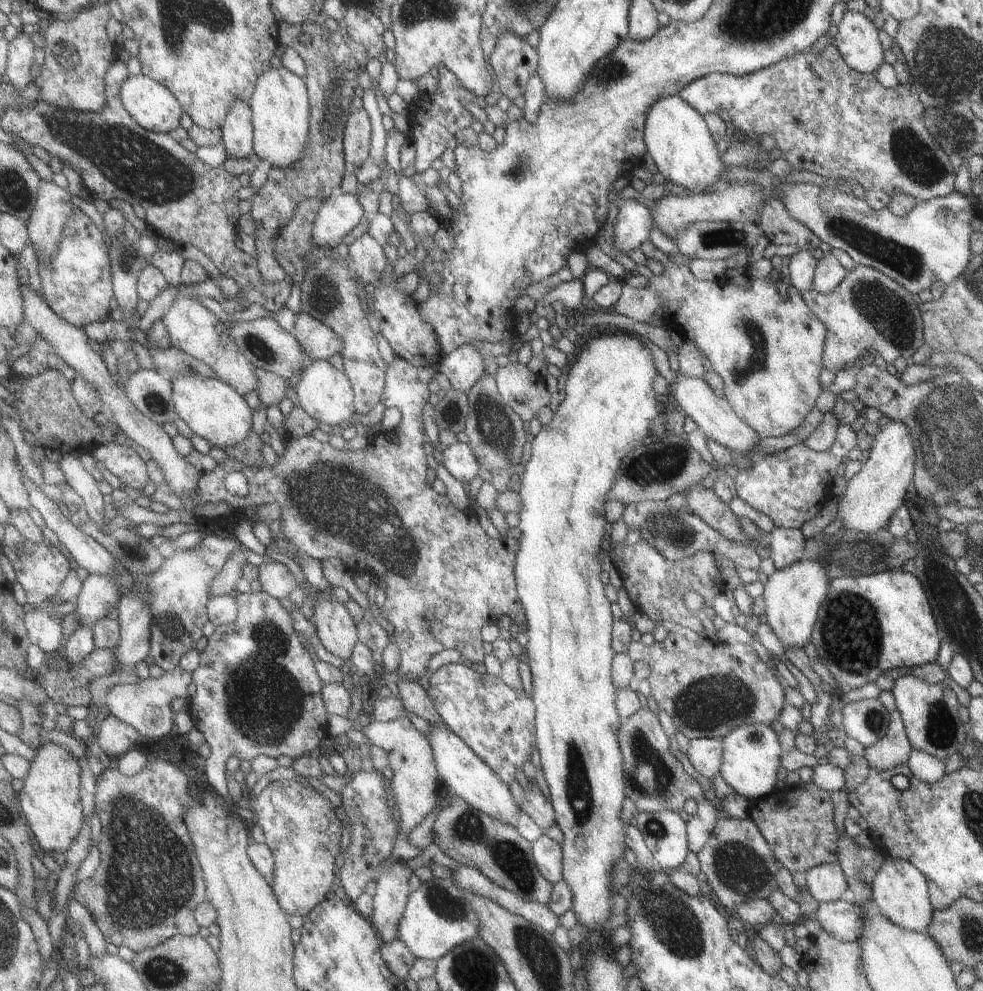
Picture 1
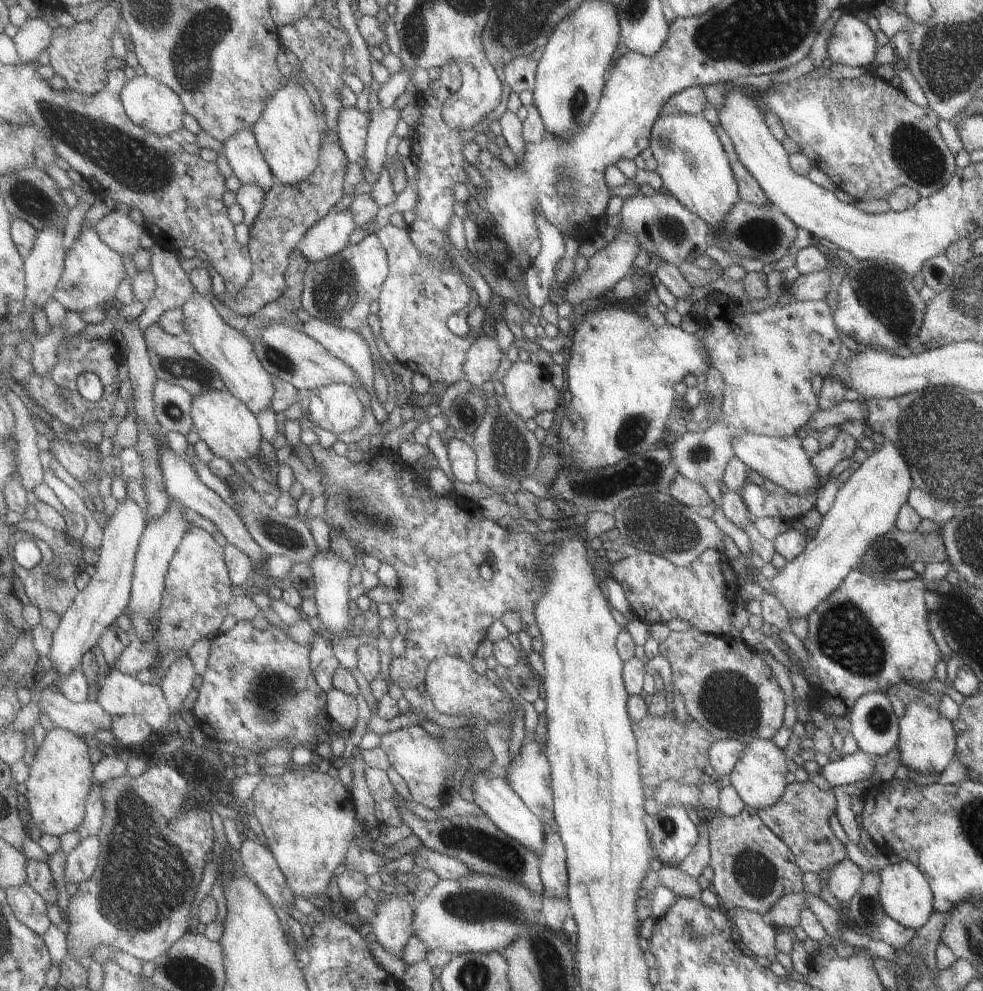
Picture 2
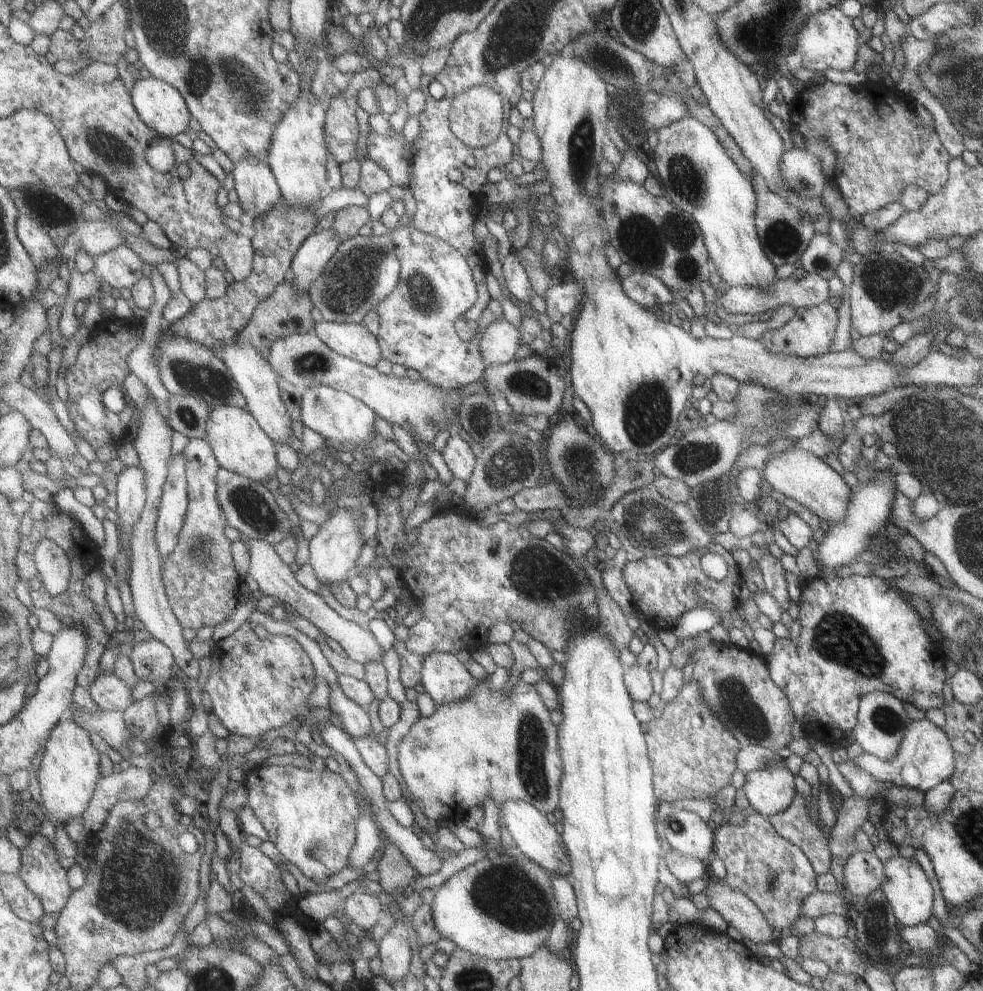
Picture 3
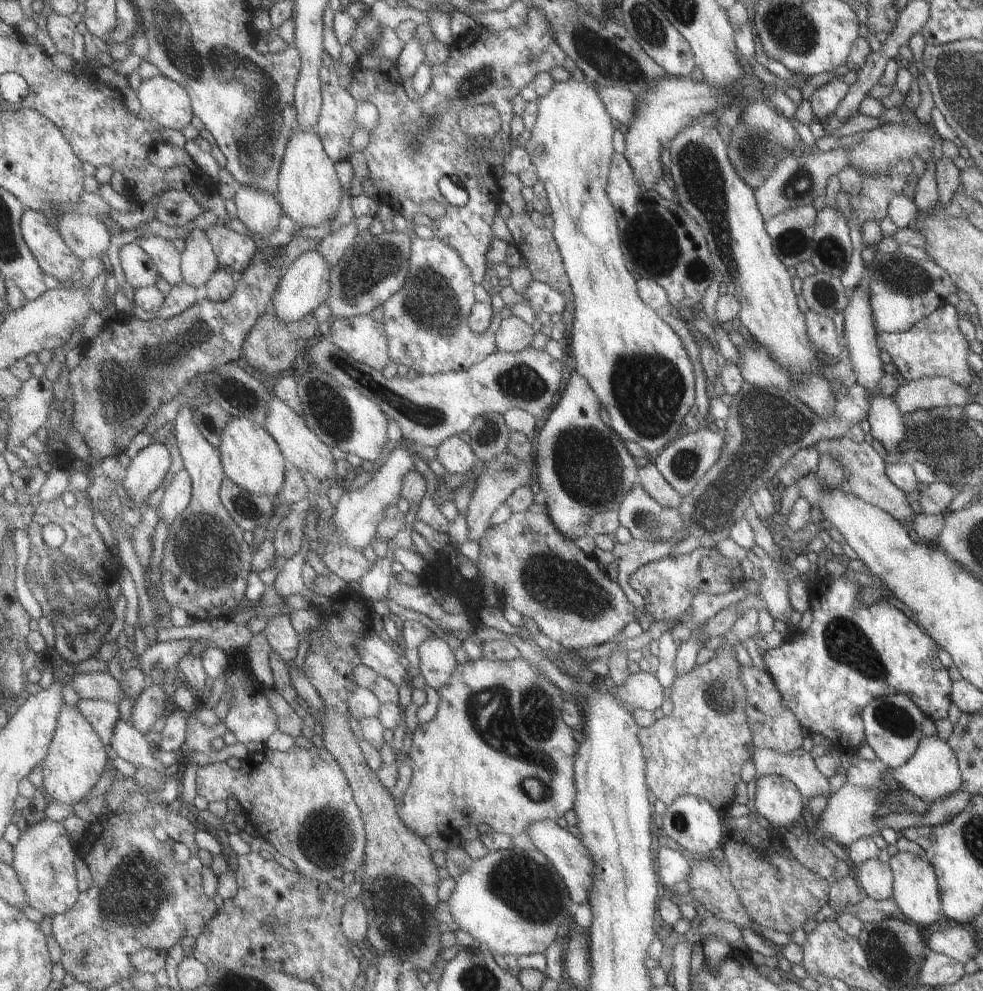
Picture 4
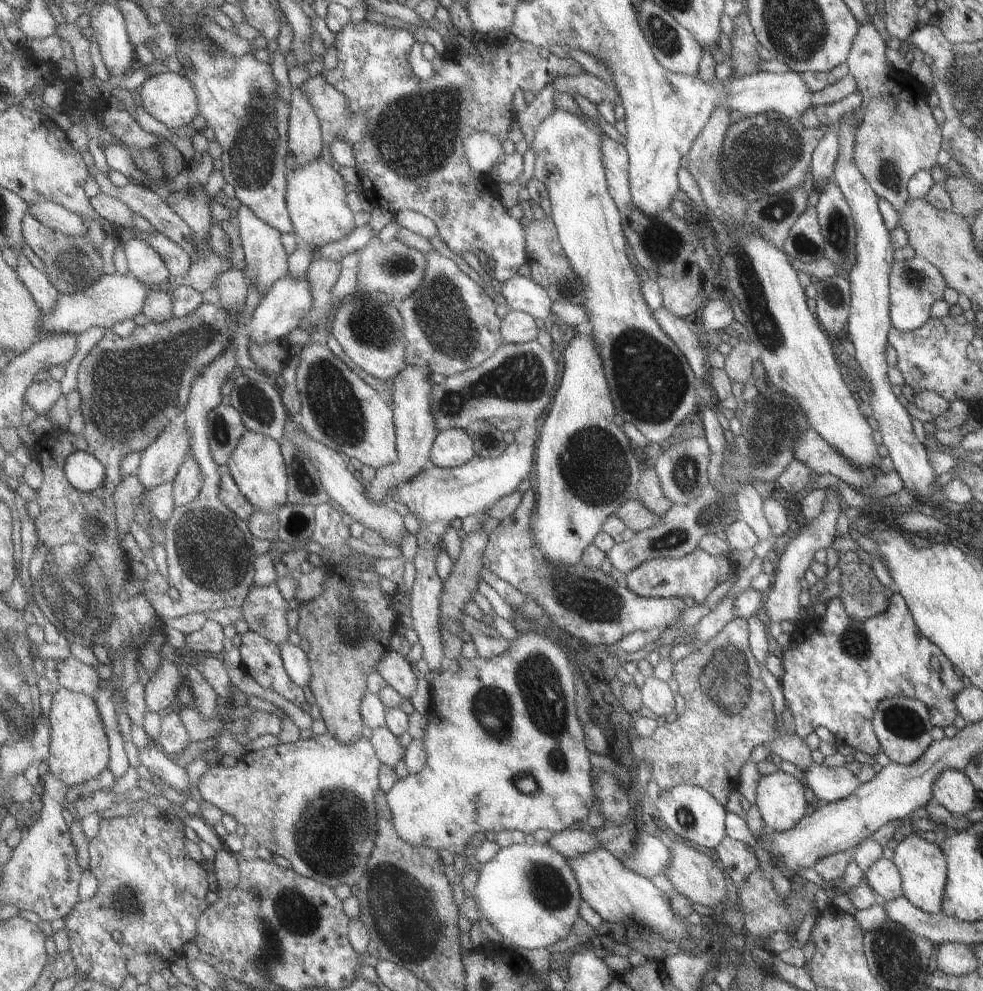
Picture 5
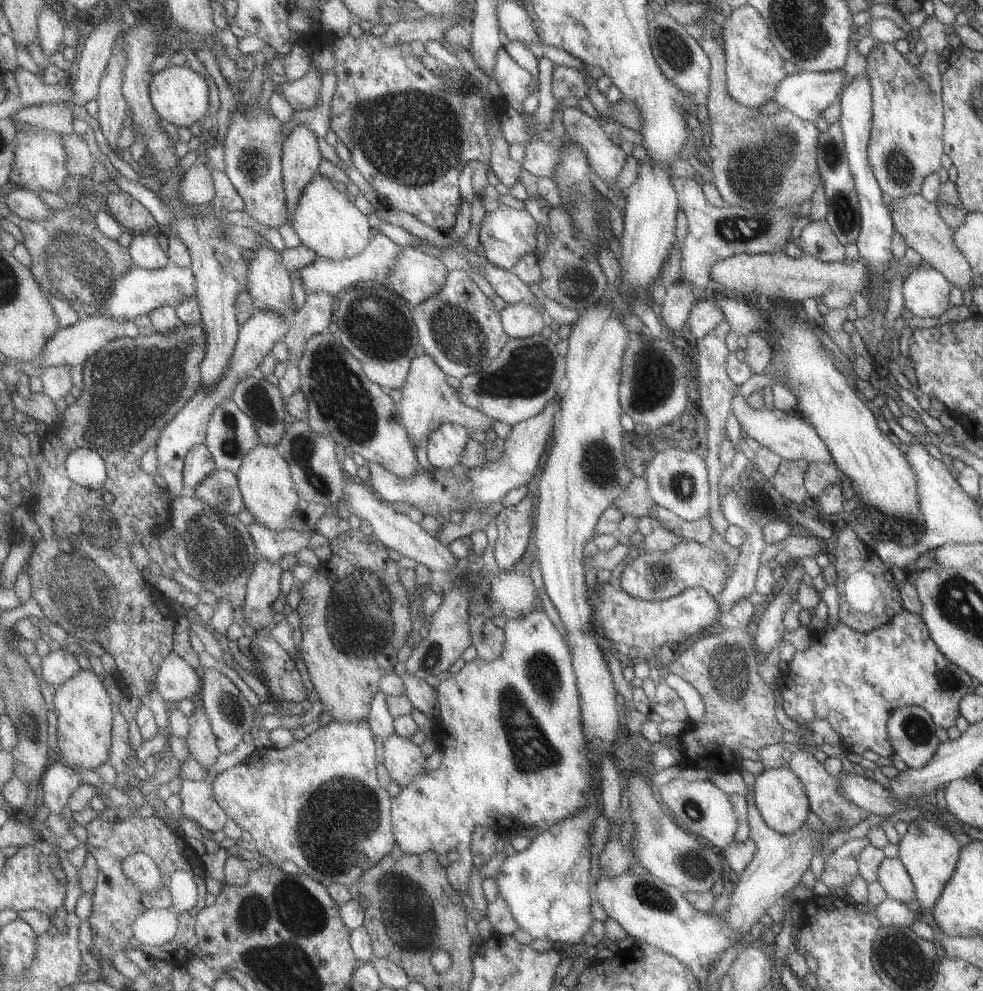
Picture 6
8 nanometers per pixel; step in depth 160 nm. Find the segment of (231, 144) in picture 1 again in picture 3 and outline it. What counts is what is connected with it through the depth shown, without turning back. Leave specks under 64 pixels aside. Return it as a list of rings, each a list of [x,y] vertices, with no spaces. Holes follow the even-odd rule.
[[[253,154],[243,156],[239,162],[235,162],[232,174],[234,176],[236,192],[239,194],[239,198],[241,198],[240,206],[243,212],[252,216],[253,219],[267,214],[281,198],[284,198],[278,180],[274,172],[271,171],[271,166],[268,162],[263,162],[261,158],[253,156]]]

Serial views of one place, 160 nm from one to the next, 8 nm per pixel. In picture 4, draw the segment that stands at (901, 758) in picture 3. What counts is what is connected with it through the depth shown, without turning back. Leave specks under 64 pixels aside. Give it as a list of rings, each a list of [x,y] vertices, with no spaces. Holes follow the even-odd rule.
[[[922,736],[915,752],[901,765],[886,771],[898,782],[899,788],[914,794],[916,797],[931,801],[945,799],[960,790],[962,780],[956,763],[955,755],[943,741],[935,736]]]

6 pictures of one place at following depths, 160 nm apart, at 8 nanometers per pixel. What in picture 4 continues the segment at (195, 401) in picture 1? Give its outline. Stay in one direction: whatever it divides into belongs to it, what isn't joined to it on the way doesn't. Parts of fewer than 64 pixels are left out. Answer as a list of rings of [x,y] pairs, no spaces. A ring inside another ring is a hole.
[[[232,416],[223,431],[222,444],[218,449],[226,476],[250,493],[276,498],[286,484],[286,456],[273,435],[262,424]]]

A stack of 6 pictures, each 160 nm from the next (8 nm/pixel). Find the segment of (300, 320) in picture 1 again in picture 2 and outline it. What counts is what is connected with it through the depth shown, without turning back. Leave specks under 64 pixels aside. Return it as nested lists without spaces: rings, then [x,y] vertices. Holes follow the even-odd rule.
[[[311,318],[305,322],[300,331],[313,338],[315,342],[319,342],[321,346],[325,346],[329,354],[343,360],[347,366],[351,366],[359,374],[359,378],[363,382],[363,389],[369,396],[376,422],[381,424],[385,421],[387,413],[378,403],[373,389],[375,358],[373,358],[373,352],[371,352],[371,346],[367,344],[367,340],[353,330],[323,322],[317,318]]]

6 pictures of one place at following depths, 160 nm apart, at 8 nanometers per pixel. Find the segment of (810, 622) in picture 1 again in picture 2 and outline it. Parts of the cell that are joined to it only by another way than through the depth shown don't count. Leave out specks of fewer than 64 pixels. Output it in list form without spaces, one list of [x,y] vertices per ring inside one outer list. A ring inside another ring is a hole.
[[[884,440],[881,445],[876,446],[872,453],[868,453],[867,459],[859,464],[857,470],[845,482],[839,484],[829,510],[823,514],[815,536],[806,543],[805,548],[795,558],[789,560],[785,566],[779,568],[779,572],[774,578],[761,578],[761,575],[757,574],[759,587],[763,588],[763,591],[769,592],[773,598],[777,598],[777,602],[783,606],[789,619],[807,618],[807,614],[814,610],[819,602],[828,598],[831,592],[837,588],[839,582],[852,569],[855,569],[855,564],[859,562],[859,558],[863,556],[867,546],[874,542],[875,538],[879,538],[894,528],[898,511],[903,504],[906,504],[911,488],[909,470],[907,470],[903,456],[899,454],[899,450],[895,448],[893,442]]]

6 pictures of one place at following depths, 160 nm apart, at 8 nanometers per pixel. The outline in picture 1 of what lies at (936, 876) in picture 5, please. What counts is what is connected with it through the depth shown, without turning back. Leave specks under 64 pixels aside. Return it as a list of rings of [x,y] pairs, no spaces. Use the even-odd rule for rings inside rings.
[[[885,857],[885,860],[871,880],[873,905],[893,924],[904,930],[925,933],[931,922],[933,908],[929,903],[925,878],[909,862]]]

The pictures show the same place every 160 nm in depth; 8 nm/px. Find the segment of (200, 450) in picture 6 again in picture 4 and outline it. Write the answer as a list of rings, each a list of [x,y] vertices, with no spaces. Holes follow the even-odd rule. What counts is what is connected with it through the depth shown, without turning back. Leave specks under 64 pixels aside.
[[[184,468],[166,485],[163,502],[158,508],[160,518],[169,526],[190,505],[194,496],[194,484]]]

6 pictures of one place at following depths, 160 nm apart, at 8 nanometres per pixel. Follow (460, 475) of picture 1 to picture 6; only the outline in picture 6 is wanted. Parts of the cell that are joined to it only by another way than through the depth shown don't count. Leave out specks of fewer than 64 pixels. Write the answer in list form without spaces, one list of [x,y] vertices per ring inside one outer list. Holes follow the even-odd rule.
[[[458,423],[443,424],[431,434],[427,442],[428,460],[437,469],[458,468],[463,460],[463,452],[473,438],[469,428]]]

